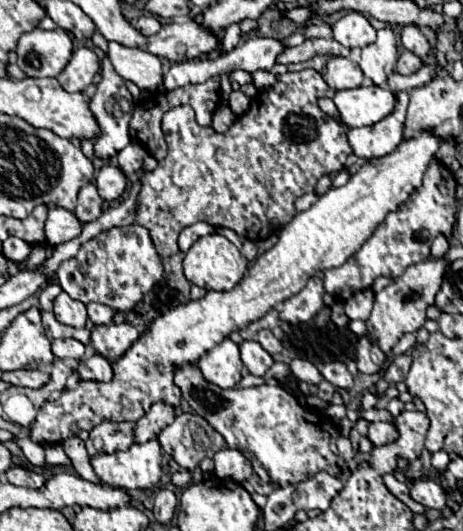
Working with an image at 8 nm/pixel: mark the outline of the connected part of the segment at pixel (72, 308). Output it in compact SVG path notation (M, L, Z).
M61 291L55 297L53 313L55 313L57 321L61 321L63 325L71 325L77 329L87 325L87 307L77 299L71 299L65 291Z

